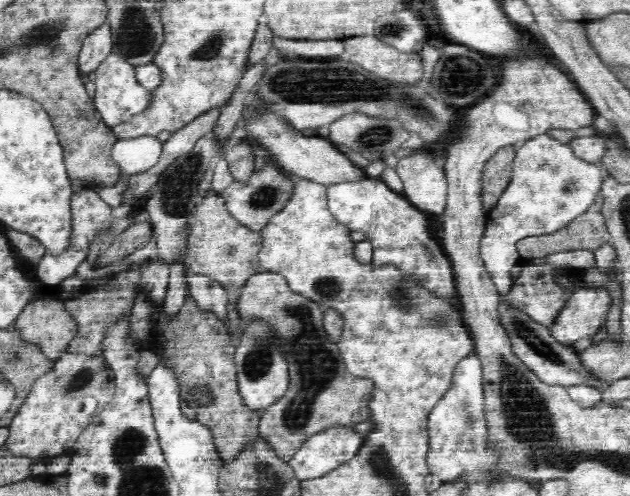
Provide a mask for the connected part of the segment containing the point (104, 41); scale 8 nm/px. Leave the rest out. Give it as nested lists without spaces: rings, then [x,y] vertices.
[[[105,21],[92,30],[83,40],[79,52],[79,72],[88,75],[95,71],[99,64],[112,52],[113,37],[110,24]]]

